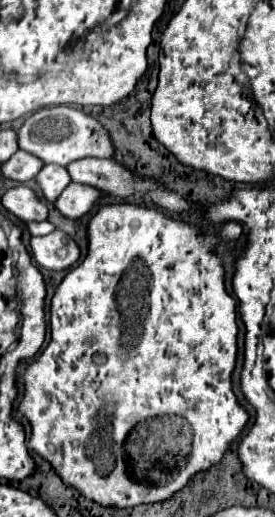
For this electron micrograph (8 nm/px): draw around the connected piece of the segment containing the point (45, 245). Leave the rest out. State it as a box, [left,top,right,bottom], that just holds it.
[31,230,81,270]

